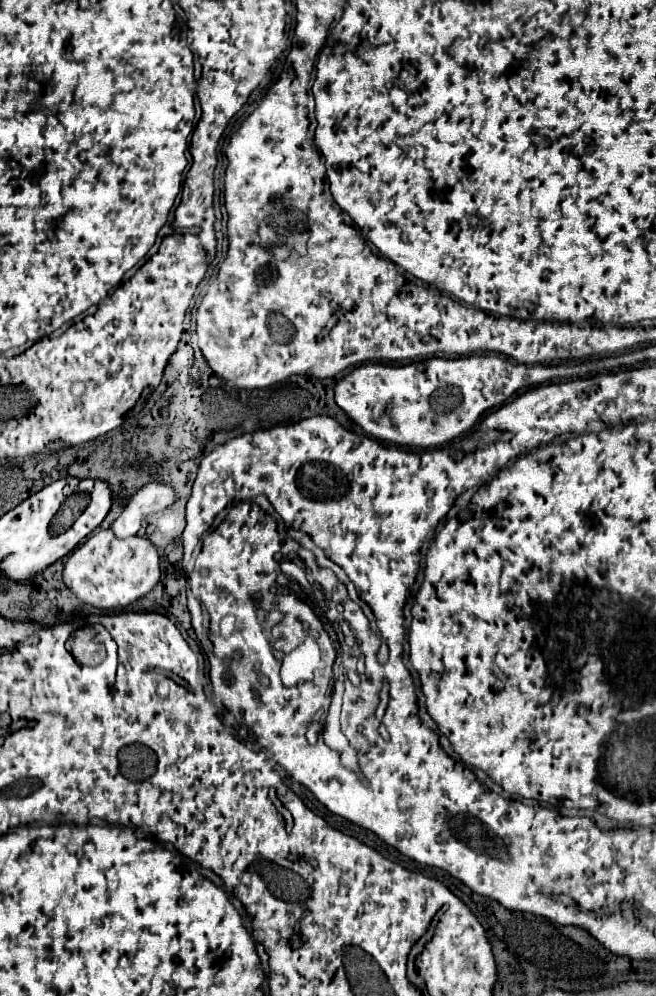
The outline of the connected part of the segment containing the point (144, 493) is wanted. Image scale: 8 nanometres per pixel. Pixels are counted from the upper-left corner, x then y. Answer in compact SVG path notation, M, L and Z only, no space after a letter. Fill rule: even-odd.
M147 482L139 490L133 492L133 496L125 504L121 516L113 522L111 530L115 532L117 538L135 536L137 530L141 528L141 522L145 516L171 508L175 504L175 500L177 500L177 494L171 484Z

